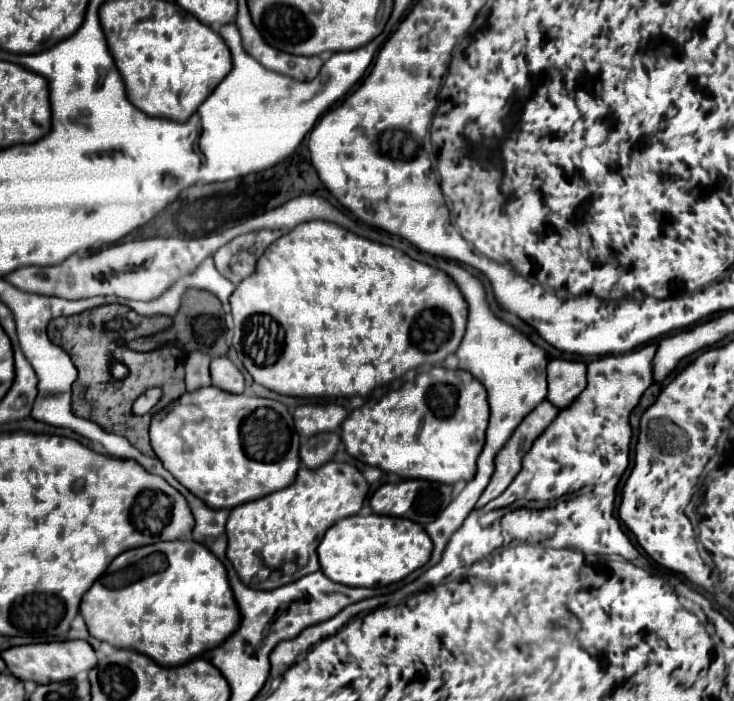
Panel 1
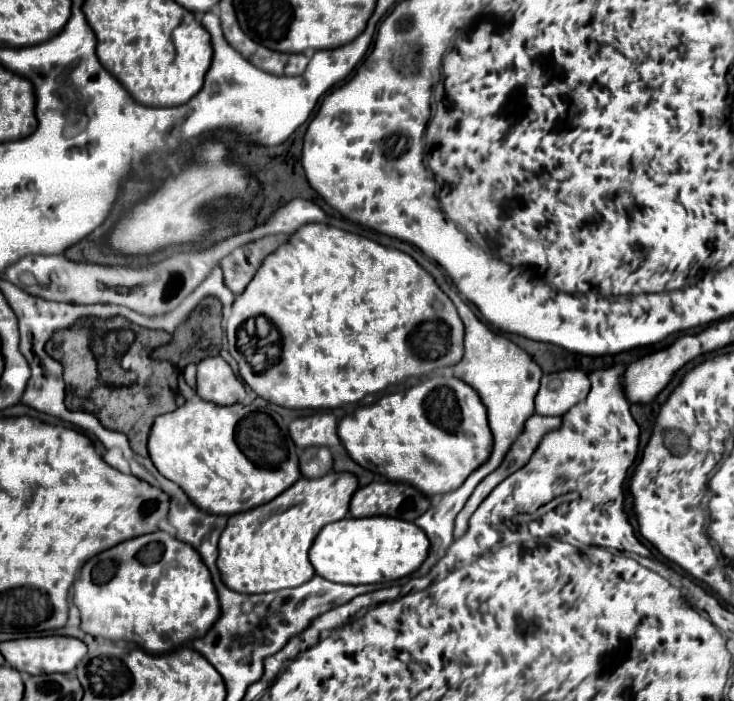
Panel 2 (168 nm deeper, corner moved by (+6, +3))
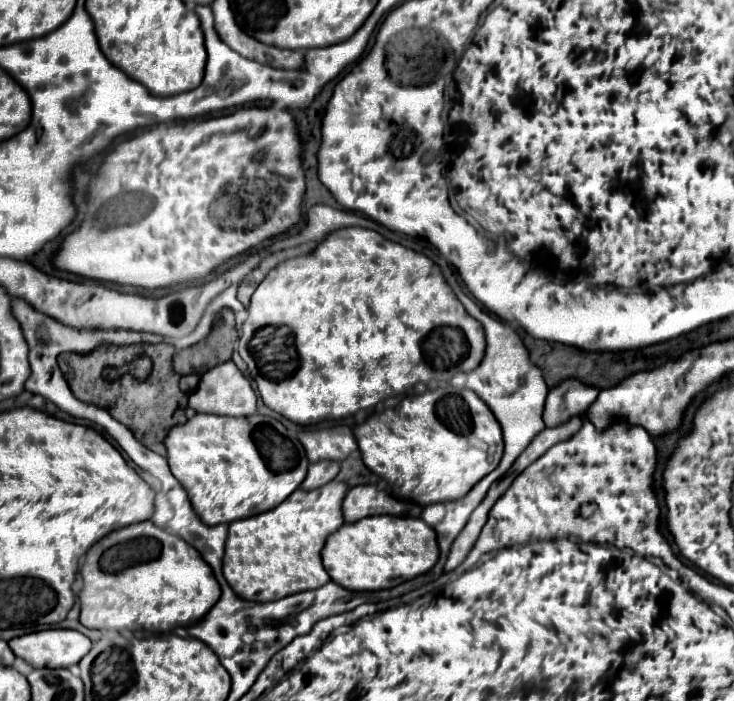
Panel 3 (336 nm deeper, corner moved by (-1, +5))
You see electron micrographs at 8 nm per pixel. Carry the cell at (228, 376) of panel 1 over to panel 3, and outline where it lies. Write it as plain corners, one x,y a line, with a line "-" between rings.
228,361
220,363
200,379
198,389
190,395
190,407
196,413
210,413
210,415
232,415
232,417
248,417
256,413
256,393
252,391
250,381
238,371
238,367

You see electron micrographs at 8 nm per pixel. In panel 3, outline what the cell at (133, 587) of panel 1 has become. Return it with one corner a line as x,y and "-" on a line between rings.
142,521
116,529
94,543
86,553
86,563
82,567
84,587
80,591
80,621
88,629
106,629
106,631
138,631
148,629
152,633
170,633
174,627
188,627
200,621
208,609
220,597
220,585
208,569
208,563
188,545
180,541
174,533
156,527
152,521

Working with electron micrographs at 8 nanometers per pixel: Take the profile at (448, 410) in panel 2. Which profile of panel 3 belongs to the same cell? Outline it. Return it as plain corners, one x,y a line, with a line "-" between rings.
452,385
426,391
424,395
404,397
395,408
386,409
381,413
376,412
362,425
356,425
354,435
364,465
372,473
388,481
394,497
412,501
420,507
456,501
464,497
484,475
498,467
504,453
502,429
492,411
488,409
488,405
470,389
458,389

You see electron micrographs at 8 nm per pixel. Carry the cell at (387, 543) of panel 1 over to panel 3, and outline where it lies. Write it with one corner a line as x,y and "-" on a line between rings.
366,517
342,525
322,549
322,561
332,581
350,591
392,589
404,581
428,573
438,561
436,531
414,517

